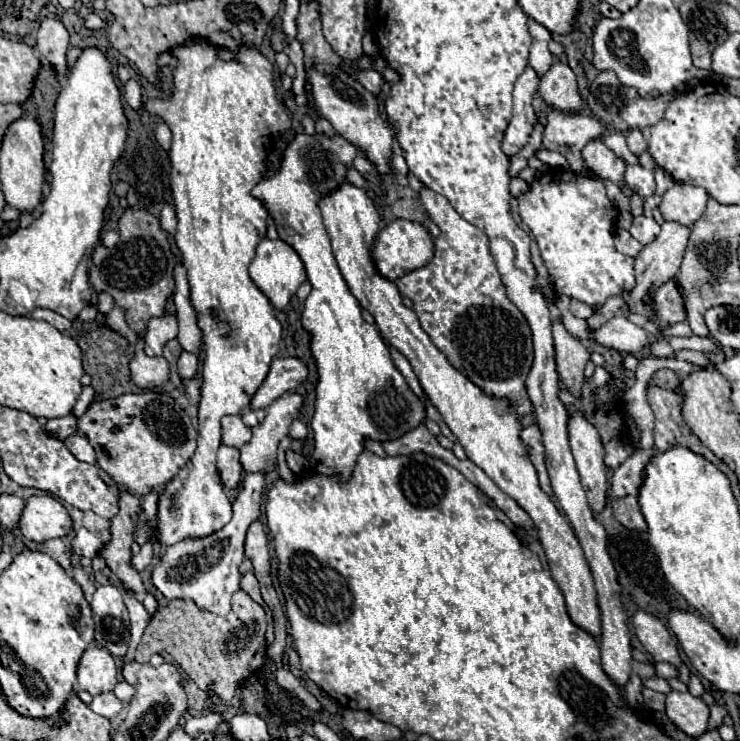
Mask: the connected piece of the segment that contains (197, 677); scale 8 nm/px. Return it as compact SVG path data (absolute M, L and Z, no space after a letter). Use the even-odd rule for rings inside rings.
M243 590L233 594L233 608L227 616L207 614L189 600L173 600L153 614L135 650L135 660L145 664L153 654L165 654L179 664L201 690L215 692L223 702L229 702L239 690L241 680L245 682L265 664L265 628L265 610Z

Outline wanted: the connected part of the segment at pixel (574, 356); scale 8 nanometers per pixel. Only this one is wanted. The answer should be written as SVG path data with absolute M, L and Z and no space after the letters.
M561 322L553 324L553 344L555 344L555 360L557 360L557 374L565 388L579 398L581 388L585 384L583 368L589 362L589 350L573 338Z

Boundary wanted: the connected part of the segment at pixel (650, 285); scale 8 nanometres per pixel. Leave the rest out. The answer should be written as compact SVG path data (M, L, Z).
M663 222L661 226L661 234L651 242L645 244L643 250L635 256L635 286L629 292L629 310L633 314L647 314L647 304L651 298L649 290L657 290L659 286L663 286L667 280L671 280L681 266L683 260L683 250L687 246L687 234L689 228L681 226L677 222Z

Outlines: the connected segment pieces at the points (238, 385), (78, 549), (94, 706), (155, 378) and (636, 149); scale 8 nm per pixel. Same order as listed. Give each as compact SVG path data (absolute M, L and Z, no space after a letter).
M195 38L191 42L175 46L171 50L171 56L177 60L177 66L173 70L175 92L159 100L149 100L145 106L148 113L161 116L173 132L169 178L179 220L175 242L181 250L183 266L187 268L191 304L195 308L197 326L203 334L205 346L197 450L187 466L159 490L155 520L155 536L159 546L173 546L191 536L205 538L221 530L231 520L231 502L225 494L225 486L217 470L217 450L221 446L221 418L229 414L241 414L245 408L249 408L251 398L269 374L271 360L279 352L281 340L281 324L275 318L273 306L249 276L249 264L255 256L257 244L265 238L269 218L263 200L255 198L251 190L267 170L269 146L285 136L285 132L291 128L291 120L277 98L275 68L257 48L241 42L237 50L231 50L235 54L233 60L219 58L219 50L227 48L213 46L205 38Z
M81 528L73 542L71 542L71 548L77 556L83 556L83 558L93 558L97 556L97 552L103 548L103 544L109 540L109 530L103 530L103 532L89 532L85 528Z
M107 692L107 694L97 694L97 696L93 696L93 702L91 702L89 708L91 708L95 714L105 716L105 718L111 720L111 718L119 716L119 712L123 710L123 704L121 704L121 700L115 698L113 692Z
M139 338L135 358L131 360L131 378L141 388L161 386L169 378L169 364L165 358L149 358L143 352L143 340Z
M633 128L633 130L627 132L627 146L629 146L629 150L631 150L635 156L647 150L647 142L645 142L645 138L643 138L643 134L641 134L639 128Z

